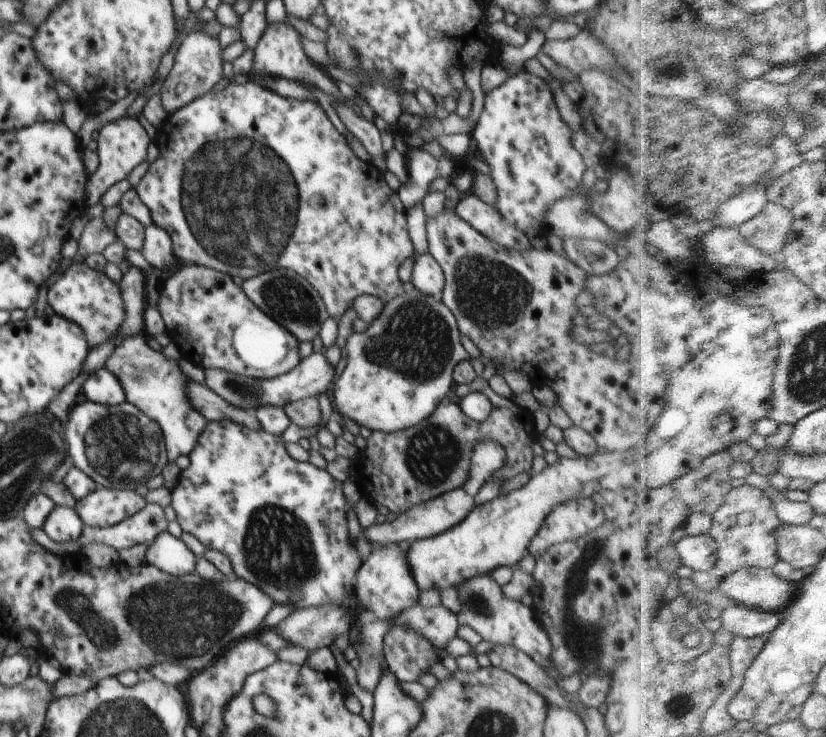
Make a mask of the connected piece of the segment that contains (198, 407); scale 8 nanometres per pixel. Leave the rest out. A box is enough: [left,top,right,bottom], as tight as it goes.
[186,380,261,430]

